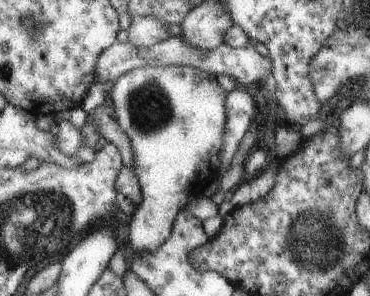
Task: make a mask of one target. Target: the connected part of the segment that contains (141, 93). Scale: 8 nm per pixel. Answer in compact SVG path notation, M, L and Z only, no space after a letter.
M166 65L166 66L142 66L132 68L128 72L118 76L111 84L107 85L107 99L108 107L112 113L114 120L118 122L120 130L130 138L130 146L132 146L132 158L134 158L134 170L133 174L137 177L138 185L140 186L140 191L142 192L142 202L138 204L138 208L134 210L134 214L131 215L130 226L128 228L128 244L130 244L129 249L131 253L137 252L152 252L156 250L160 244L163 244L166 239L172 234L172 226L176 216L180 212L180 208L186 206L188 202L188 196L192 190L196 190L196 186L204 180L210 180L210 174L214 178L216 174L216 168L221 166L221 160L218 160L218 150L222 150L224 141L222 140L222 134L225 134L226 127L226 112L225 112L225 102L224 96L227 92L224 92L216 80L214 80L214 75L209 72L204 72L202 69L197 69L193 66L186 65Z

